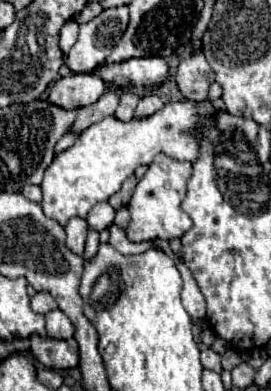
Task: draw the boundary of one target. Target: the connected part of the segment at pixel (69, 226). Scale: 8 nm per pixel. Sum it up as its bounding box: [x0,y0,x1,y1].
[65,218,87,254]

